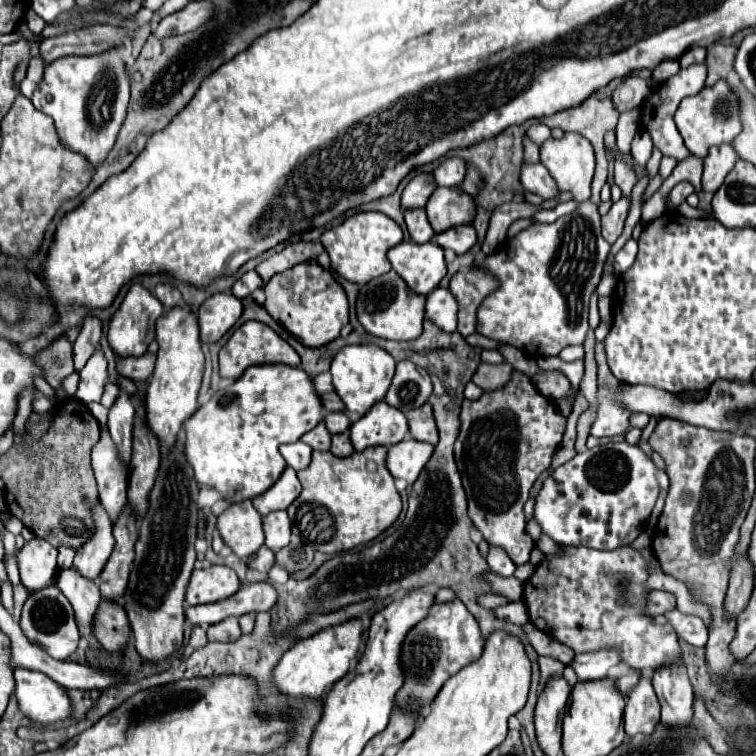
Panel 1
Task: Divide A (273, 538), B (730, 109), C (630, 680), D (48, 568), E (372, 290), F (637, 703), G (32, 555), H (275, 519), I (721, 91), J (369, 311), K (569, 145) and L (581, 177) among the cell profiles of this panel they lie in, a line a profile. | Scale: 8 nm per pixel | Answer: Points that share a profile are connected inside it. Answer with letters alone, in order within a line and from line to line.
A H
B I
C
D G
E J
F
K L

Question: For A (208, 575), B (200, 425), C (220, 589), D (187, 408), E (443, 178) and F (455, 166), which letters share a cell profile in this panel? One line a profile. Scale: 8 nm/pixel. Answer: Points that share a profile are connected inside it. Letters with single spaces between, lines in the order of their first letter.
A C
B
D
E F

